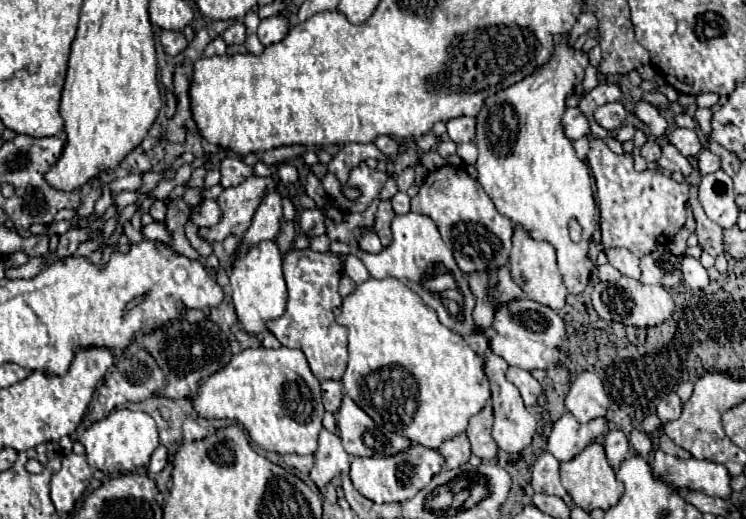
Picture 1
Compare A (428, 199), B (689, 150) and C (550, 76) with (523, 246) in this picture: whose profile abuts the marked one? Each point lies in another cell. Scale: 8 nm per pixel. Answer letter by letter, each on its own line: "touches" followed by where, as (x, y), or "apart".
A: touches (511, 244)
B: apart
C: touches (555, 251)

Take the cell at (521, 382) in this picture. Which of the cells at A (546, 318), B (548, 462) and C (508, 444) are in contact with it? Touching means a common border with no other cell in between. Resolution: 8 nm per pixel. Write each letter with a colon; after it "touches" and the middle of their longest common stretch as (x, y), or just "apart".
A: touches (521, 368)
B: apart
C: touches (517, 389)

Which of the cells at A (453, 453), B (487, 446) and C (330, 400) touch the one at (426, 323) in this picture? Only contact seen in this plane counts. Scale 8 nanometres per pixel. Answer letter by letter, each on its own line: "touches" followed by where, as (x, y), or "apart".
A: touches (451, 438)
B: touches (474, 415)
C: touches (342, 387)

